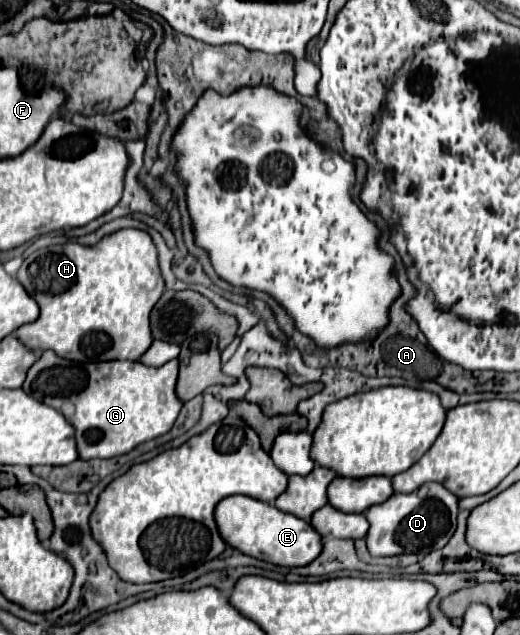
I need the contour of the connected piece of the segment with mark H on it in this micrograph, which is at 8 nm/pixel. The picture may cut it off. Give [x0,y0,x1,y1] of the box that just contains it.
[17,229,165,361]

